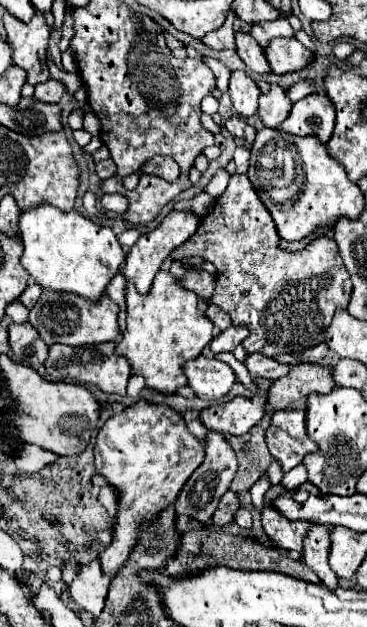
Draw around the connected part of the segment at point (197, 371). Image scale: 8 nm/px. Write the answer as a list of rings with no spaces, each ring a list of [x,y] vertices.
[[[203,354],[189,360],[183,366],[183,374],[187,376],[187,384],[195,390],[195,394],[205,400],[221,398],[233,386],[233,368]]]

